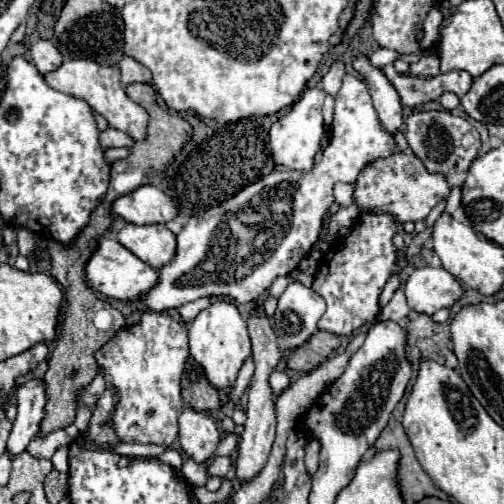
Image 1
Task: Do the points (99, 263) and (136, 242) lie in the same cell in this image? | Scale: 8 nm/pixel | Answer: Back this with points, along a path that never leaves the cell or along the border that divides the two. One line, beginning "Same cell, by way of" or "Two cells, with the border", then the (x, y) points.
Two cells, with the border (118, 239), (118, 242), (130, 250), (132, 254), (135, 254), (142, 262), (158, 271)

